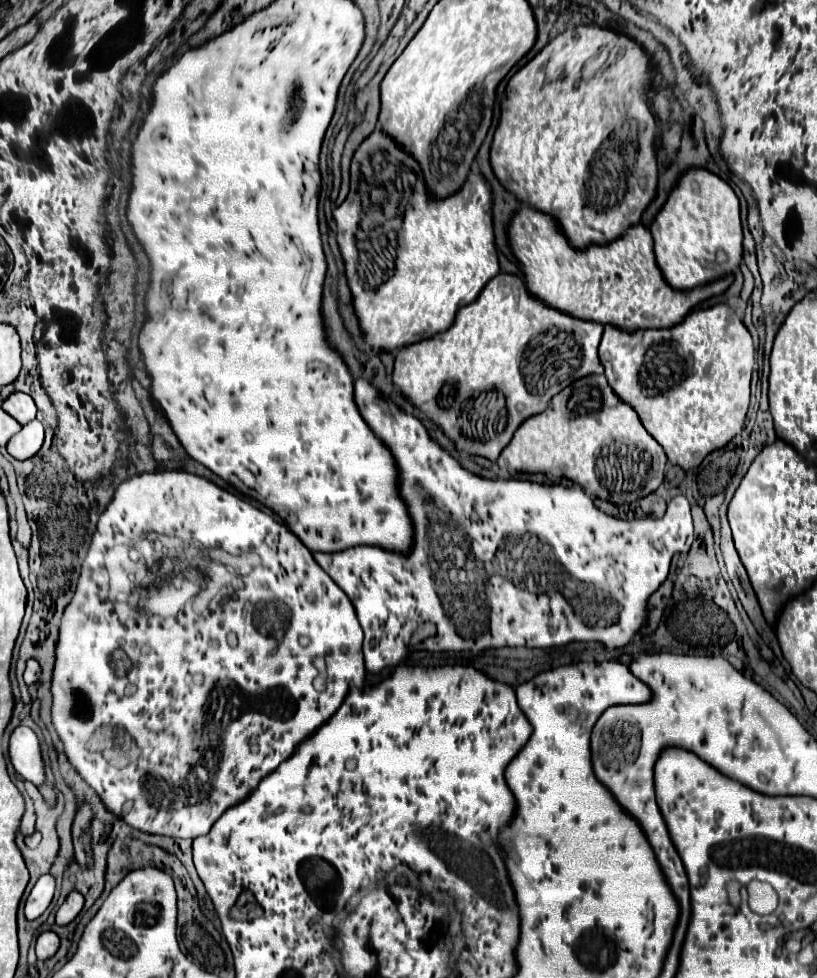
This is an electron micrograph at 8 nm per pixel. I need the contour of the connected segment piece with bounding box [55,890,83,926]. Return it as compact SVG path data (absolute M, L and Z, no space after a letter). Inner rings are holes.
M73 890L73 892L65 898L65 902L61 904L61 908L57 910L55 924L59 924L59 926L69 924L71 920L75 920L75 916L81 912L81 908L83 908L83 896Z

